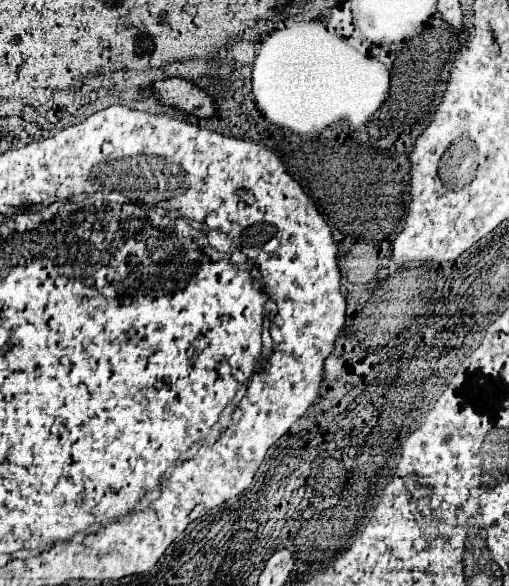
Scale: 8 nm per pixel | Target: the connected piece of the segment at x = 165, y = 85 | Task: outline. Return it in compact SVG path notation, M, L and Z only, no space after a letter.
M175 77L153 83L153 89L159 93L161 101L167 105L175 105L187 113L193 113L197 117L211 119L217 113L217 101L195 83Z

